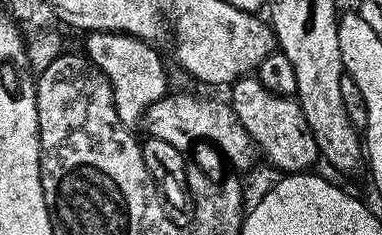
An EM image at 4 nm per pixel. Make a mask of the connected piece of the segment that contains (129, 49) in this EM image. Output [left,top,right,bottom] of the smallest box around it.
[85,33,169,129]

